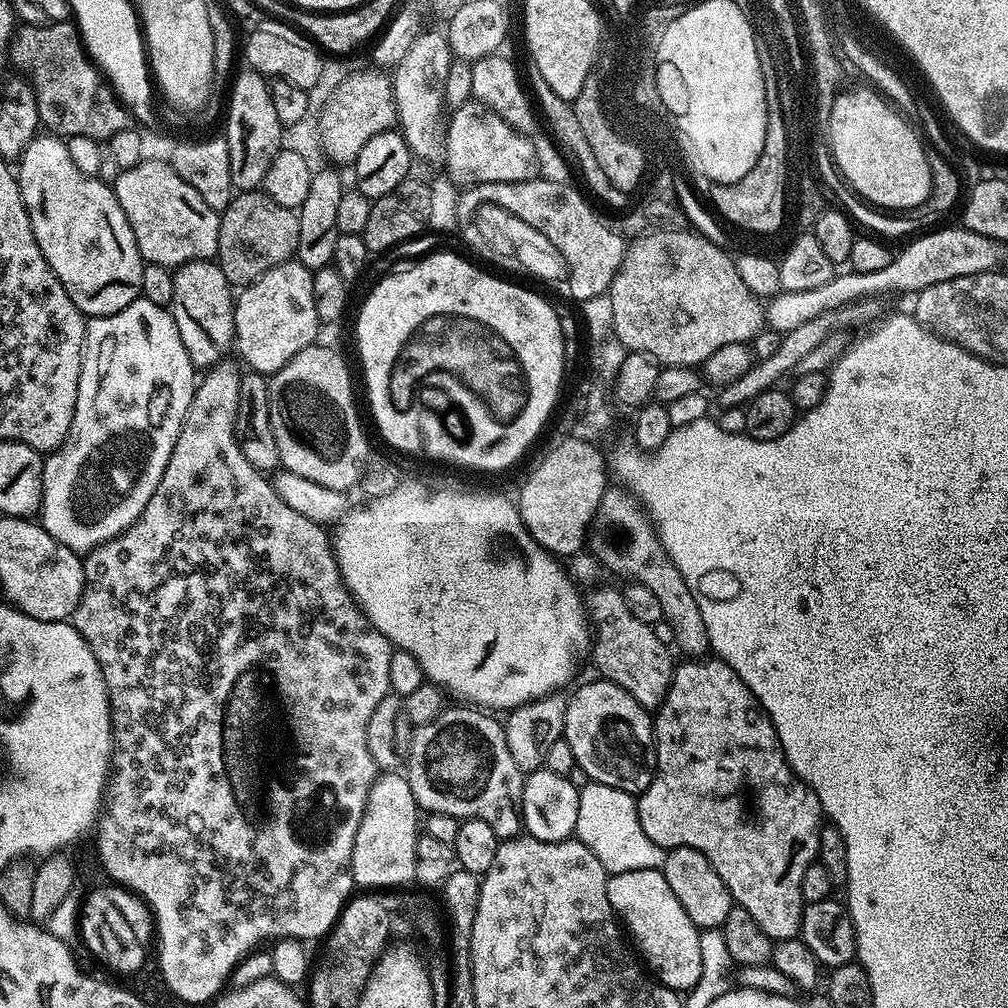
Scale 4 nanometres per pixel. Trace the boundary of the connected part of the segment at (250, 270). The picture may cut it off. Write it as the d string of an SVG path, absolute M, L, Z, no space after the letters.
M262 190L252 191L252 228L248 228L248 192L237 193L225 209L236 212L236 224L244 224L244 228L236 228L236 236L240 236L240 240L228 240L224 232L228 232L228 224L232 224L232 220L228 220L228 216L220 217L217 256L224 256L224 248L228 248L228 252L236 252L236 248L240 248L240 252L248 252L248 244L252 244L252 260L256 260L256 256L260 256L260 260L268 260L268 264L232 264L230 285L234 288L247 287L266 270L284 264L295 255L298 244L298 220L293 209L278 205Z

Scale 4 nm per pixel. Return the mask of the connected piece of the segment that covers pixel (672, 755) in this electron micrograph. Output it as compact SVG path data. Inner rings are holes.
M688 658L685 664L677 663L672 670L672 681L668 686L668 693L664 700L654 712L654 735L656 738L656 771L653 775L650 786L645 792L639 793L636 809L638 818L642 822L642 830L646 830L646 838L654 842L662 849L681 848L690 846L702 854L706 854L710 866L718 870L718 878L726 882L726 890L730 890L733 901L774 942L778 940L795 940L800 935L800 919L804 913L804 899L802 898L802 874L806 874L806 866L810 866L817 859L820 851L820 830L822 827L822 813L820 803L812 788L807 788L799 778L792 772L792 767L788 765L787 758L784 757L782 746L778 742L778 734L772 725L772 719L765 716L756 703L756 696L738 678L734 669L719 658L704 660L708 658Z

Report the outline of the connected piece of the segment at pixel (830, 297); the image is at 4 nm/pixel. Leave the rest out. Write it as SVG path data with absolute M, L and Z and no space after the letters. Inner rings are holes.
M963 226L957 228L940 228L937 232L928 232L925 236L917 235L909 239L901 252L897 251L892 257L890 266L883 270L873 270L871 274L862 274L851 270L844 270L841 274L833 275L830 282L822 282L822 286L814 286L814 290L794 290L793 292L779 291L767 301L764 308L764 319L767 327L781 334L794 330L798 326L810 322L810 318L818 318L818 314L826 314L830 310L849 304L850 301L863 298L878 298L882 292L912 292L918 294L926 286L934 286L938 282L946 282L950 278L962 278L970 274L982 274L983 272L994 272L1003 269L1005 241L986 238L986 234L974 234L974 230Z

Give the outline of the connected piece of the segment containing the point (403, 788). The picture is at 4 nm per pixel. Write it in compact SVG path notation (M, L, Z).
M397 772L381 773L367 798L362 822L355 834L351 856L352 881L366 890L402 888L413 880L420 868L417 842L420 837L420 807L405 775Z

